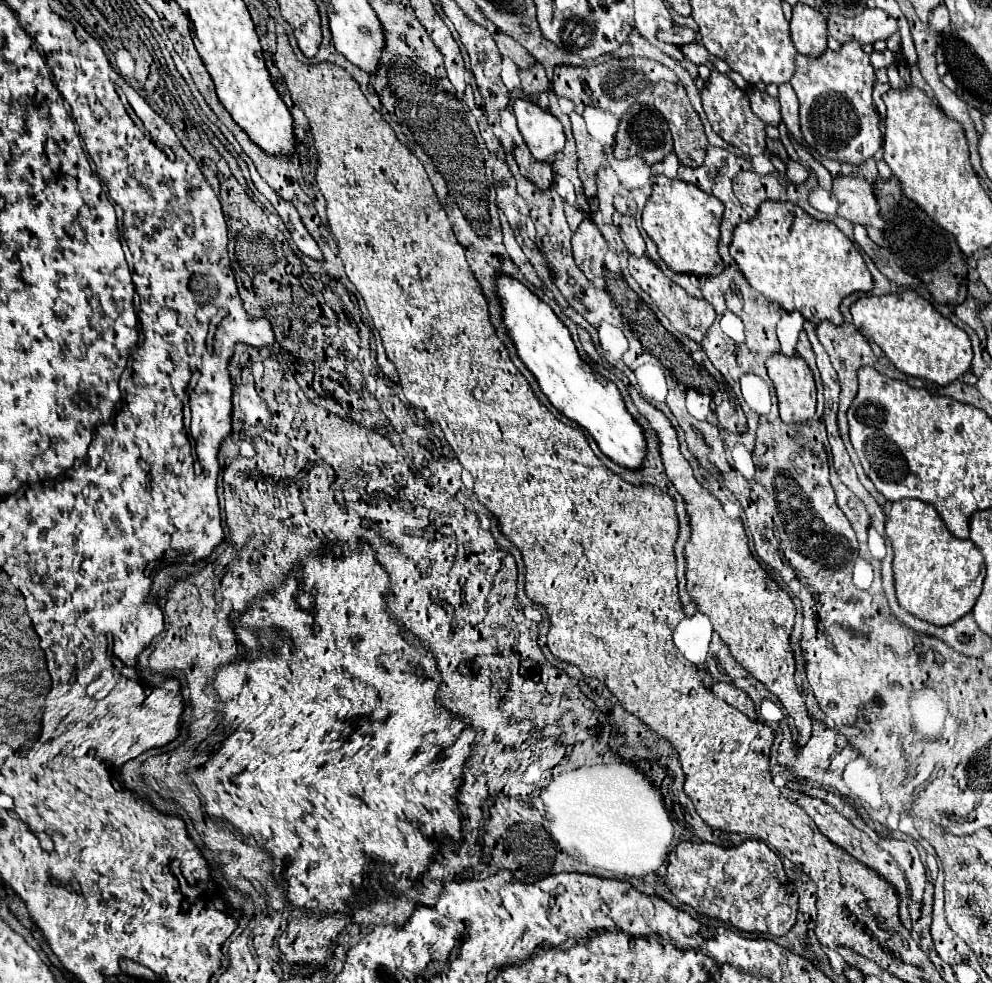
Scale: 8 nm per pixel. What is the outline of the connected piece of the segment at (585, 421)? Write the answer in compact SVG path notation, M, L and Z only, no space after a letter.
M503 274L497 276L497 288L503 302L503 320L509 328L511 340L515 342L525 366L535 374L549 402L567 418L583 426L607 458L623 468L641 470L647 454L645 434L641 424L627 412L619 388L609 378L593 372L593 368L581 360L567 326L529 288Z

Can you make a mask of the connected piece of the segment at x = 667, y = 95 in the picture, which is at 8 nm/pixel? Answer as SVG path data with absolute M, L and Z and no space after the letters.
M657 82L653 98L655 108L667 118L675 142L675 154L679 156L681 164L693 168L701 166L705 158L707 136L697 112L689 104L683 86L673 82Z

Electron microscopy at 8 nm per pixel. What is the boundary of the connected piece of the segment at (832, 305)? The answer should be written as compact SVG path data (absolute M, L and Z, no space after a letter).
M765 200L759 206L759 212L753 220L743 222L735 228L733 244L731 244L731 256L735 258L739 270L745 274L747 282L767 296L771 302L777 302L787 312L801 312L805 320L819 324L823 320L829 320L833 324L843 324L843 314L839 310L839 304L845 296L851 292L869 292L873 290L873 278L867 270L863 256L855 248L855 244L833 224L833 222L821 222L809 216L803 208L791 202L777 202L777 200Z

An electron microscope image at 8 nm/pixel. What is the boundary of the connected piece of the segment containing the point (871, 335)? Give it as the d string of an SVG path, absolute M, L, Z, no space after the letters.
M911 288L885 296L861 296L851 306L851 314L857 330L869 342L879 344L883 354L903 374L925 378L943 386L951 384L971 368L973 350L967 332L941 316L929 300Z

